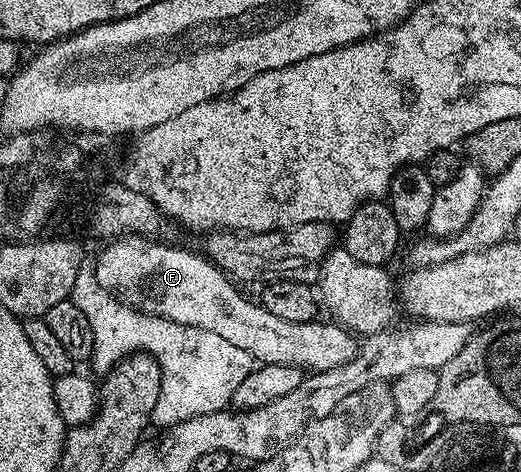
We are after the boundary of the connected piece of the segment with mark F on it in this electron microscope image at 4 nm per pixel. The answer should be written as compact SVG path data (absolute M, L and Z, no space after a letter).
M118 236L103 246L106 247L103 248L98 263L92 267L92 273L94 279L103 288L109 290L115 298L124 300L127 306L132 306L143 314L155 314L157 318L163 318L169 322L207 330L216 336L224 336L224 340L228 340L228 344L236 344L236 348L242 351L243 355L251 359L259 358L257 360L259 363L294 365L306 372L317 372L336 368L352 360L355 354L359 353L360 346L355 335L333 321L280 320L280 316L272 316L272 312L265 310L257 301L249 302L238 291L241 289L201 253L193 254L190 250L181 250L178 244L156 242L141 236Z

